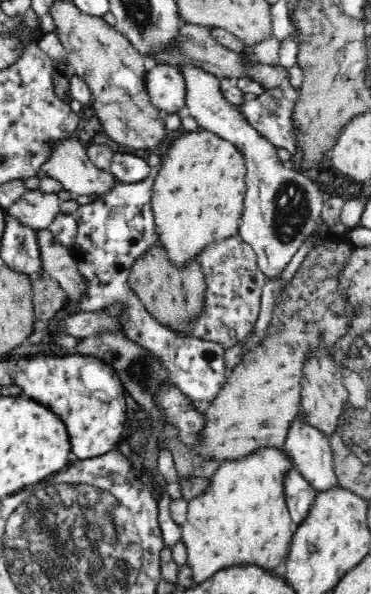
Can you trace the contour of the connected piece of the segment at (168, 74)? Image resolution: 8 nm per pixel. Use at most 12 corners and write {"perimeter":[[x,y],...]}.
{"perimeter":[[155,64],[144,80],[162,114],[185,111],[185,82],[173,65]]}

